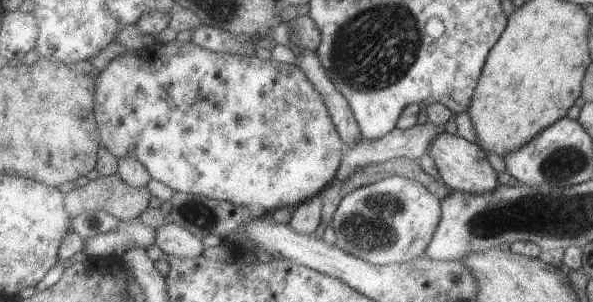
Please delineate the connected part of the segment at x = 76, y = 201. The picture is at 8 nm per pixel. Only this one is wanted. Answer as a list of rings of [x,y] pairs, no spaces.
[[[118,174],[110,177],[100,176],[94,181],[89,181],[83,187],[74,187],[68,195],[65,195],[67,210],[72,219],[86,211],[103,210],[114,215],[116,219],[123,221],[140,217],[148,208],[150,197],[152,197],[152,193],[150,193],[147,185],[145,187],[132,187],[124,179],[121,179]]]

